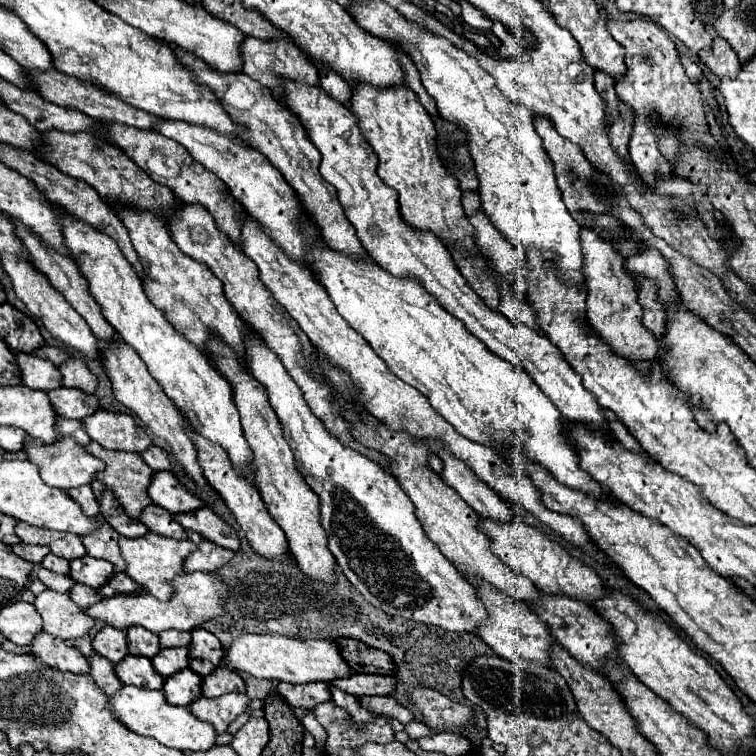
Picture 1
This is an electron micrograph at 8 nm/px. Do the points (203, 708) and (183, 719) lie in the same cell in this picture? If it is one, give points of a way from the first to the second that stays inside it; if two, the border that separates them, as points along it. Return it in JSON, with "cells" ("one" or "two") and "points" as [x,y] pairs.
{"cells":"two","points":[[189,707],[190,711],[199,720],[212,724],[214,726],[214,731],[216,731],[218,735]]}

